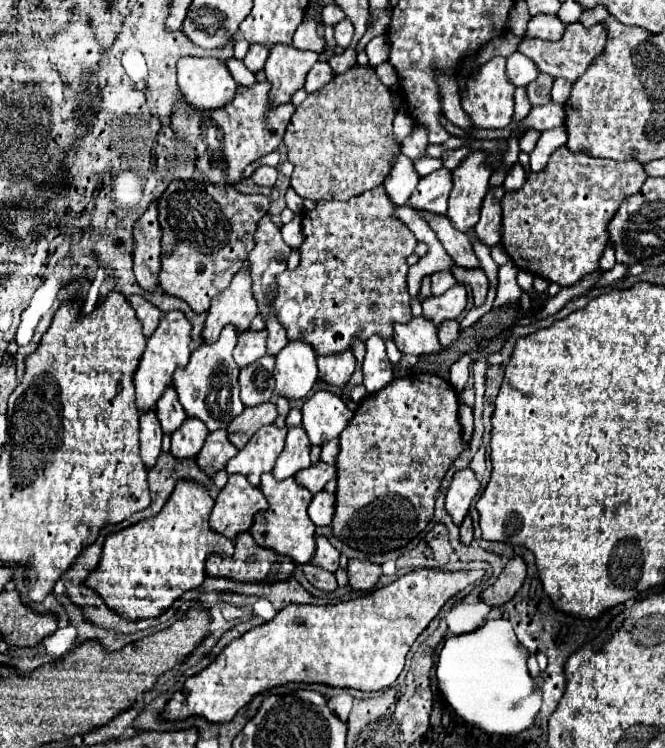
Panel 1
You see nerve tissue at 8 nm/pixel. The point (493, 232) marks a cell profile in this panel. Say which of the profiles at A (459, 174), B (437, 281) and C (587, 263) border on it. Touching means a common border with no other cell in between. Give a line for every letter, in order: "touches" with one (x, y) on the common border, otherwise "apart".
A: touches (480, 208)
B: apart
C: touches (501, 217)

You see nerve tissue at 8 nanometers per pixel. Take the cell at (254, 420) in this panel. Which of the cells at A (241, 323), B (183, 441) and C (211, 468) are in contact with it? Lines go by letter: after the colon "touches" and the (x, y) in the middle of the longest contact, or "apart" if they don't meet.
A: apart
B: apart
C: touches (229, 441)

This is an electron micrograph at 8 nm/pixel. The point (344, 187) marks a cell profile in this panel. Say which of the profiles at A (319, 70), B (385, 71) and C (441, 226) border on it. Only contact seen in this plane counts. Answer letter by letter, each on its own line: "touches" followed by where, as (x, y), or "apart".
A: touches (323, 86)
B: touches (382, 81)
C: apart

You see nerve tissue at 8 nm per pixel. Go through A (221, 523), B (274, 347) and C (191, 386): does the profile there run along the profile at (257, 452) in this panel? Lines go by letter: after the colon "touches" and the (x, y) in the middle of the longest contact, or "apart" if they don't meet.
A: touches (246, 478)
B: apart
C: apart

